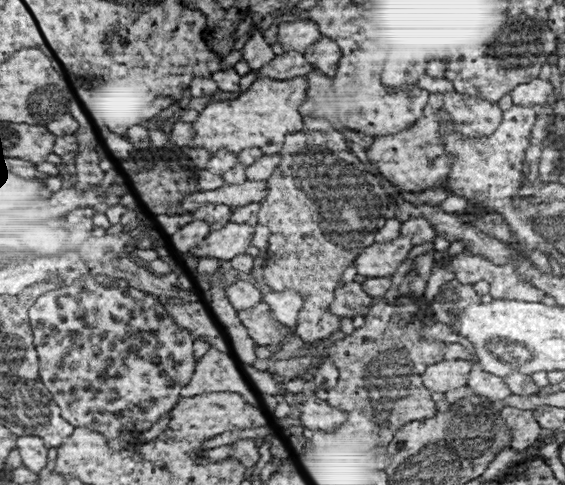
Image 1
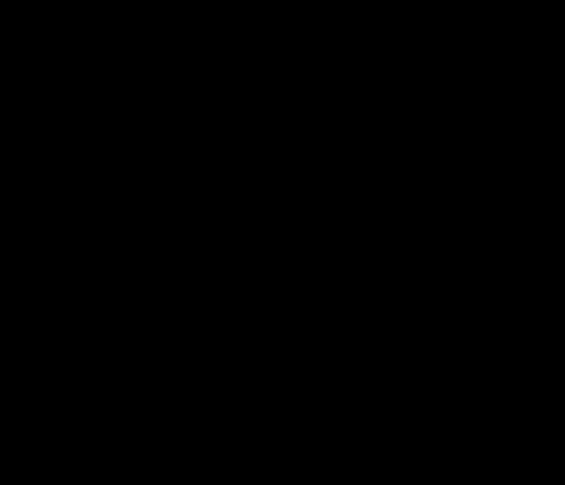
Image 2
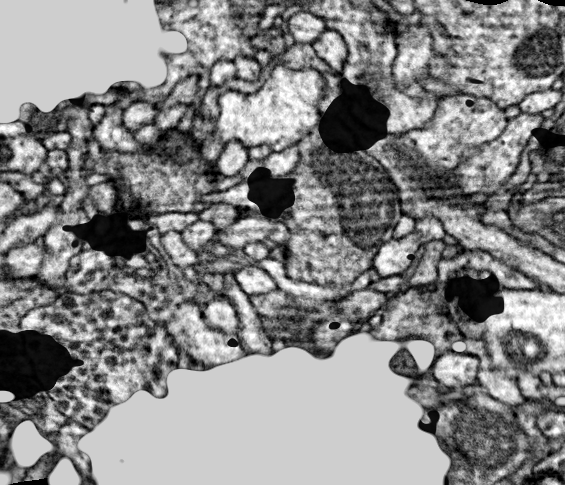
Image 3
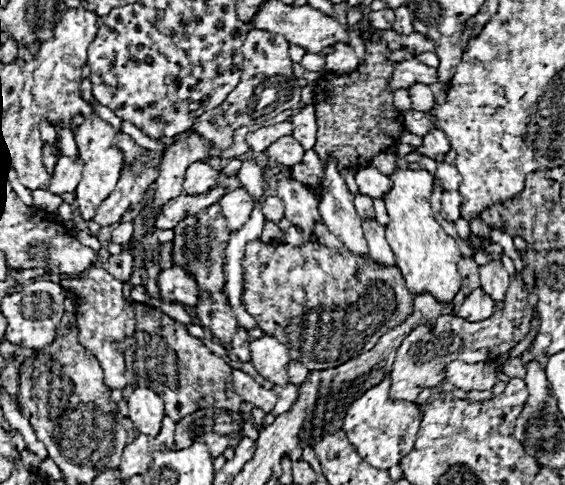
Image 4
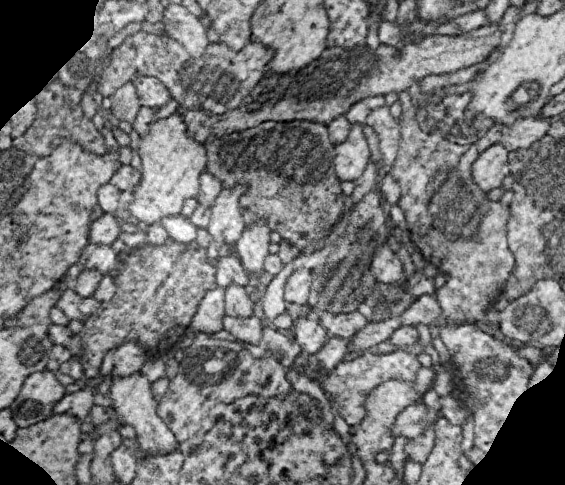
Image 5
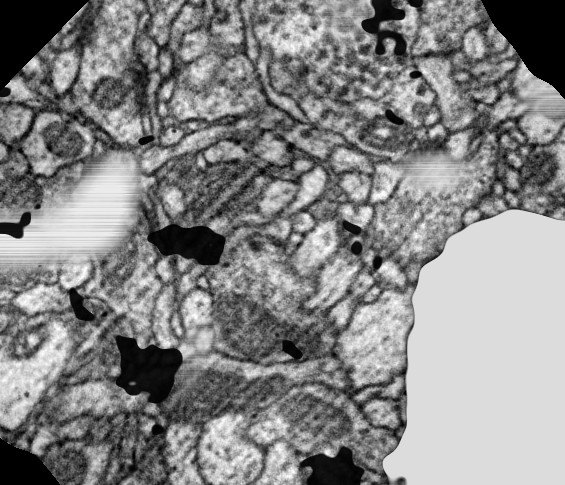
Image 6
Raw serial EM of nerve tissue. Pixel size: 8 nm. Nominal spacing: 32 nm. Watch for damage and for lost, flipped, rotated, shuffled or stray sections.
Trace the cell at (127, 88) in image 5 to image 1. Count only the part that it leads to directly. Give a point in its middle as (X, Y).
(297, 37)

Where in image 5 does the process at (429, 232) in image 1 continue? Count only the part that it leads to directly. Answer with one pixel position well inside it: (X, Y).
(359, 112)

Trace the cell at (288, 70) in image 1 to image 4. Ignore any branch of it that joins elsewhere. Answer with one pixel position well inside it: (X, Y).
(469, 272)

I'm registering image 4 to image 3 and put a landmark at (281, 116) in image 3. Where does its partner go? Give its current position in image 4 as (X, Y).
(416, 244)

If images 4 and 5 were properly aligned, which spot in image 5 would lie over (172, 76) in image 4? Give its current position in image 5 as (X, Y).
(272, 448)

